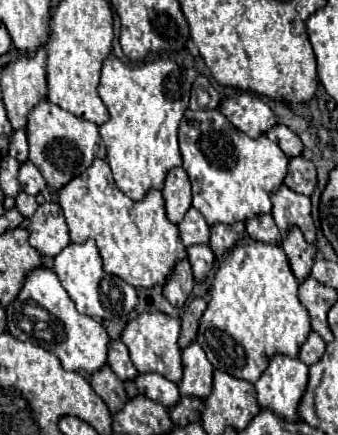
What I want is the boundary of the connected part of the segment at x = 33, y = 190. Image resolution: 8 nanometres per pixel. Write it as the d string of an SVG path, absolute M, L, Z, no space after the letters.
M32 161L20 165L20 185L28 195L38 195L42 189L46 189L46 181Z

